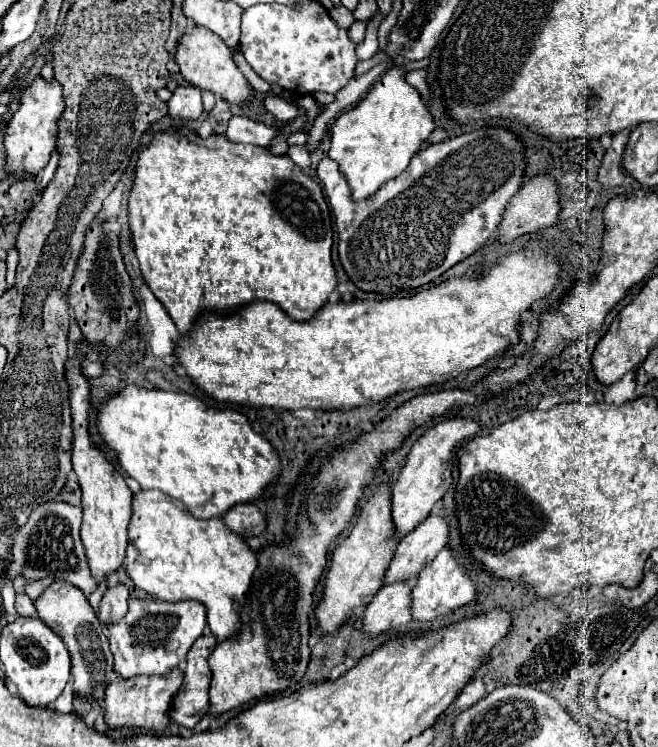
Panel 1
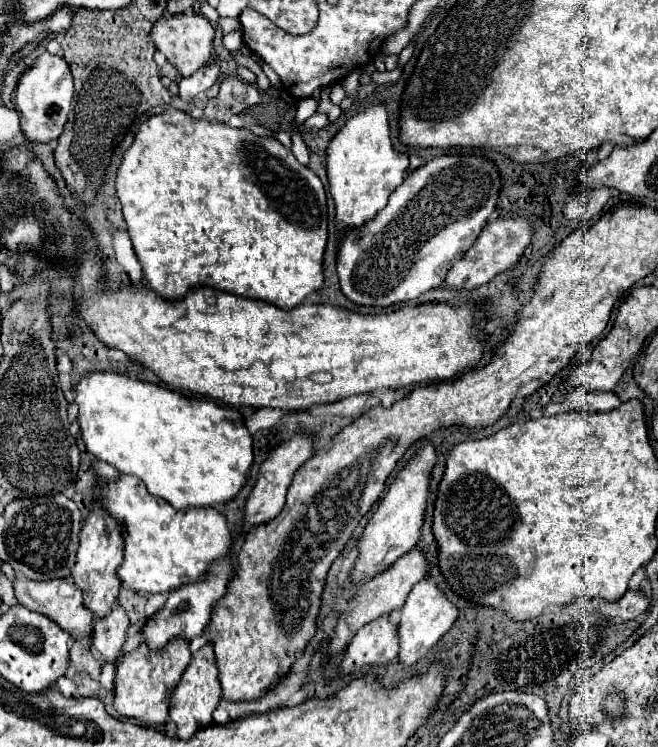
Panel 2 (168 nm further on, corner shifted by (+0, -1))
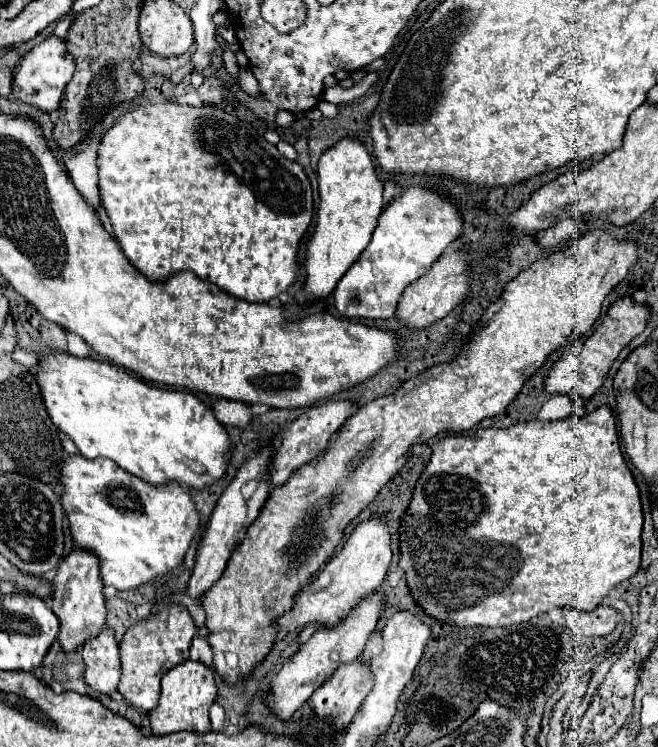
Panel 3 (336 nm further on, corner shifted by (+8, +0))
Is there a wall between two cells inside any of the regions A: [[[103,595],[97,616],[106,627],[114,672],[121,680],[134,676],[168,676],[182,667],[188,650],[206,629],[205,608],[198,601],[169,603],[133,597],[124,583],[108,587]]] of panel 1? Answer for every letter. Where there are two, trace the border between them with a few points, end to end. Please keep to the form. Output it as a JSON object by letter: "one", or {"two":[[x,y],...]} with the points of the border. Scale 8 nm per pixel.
{"A":{"two":[[130,596],[127,599],[127,611],[117,620],[109,622],[105,626]]}}

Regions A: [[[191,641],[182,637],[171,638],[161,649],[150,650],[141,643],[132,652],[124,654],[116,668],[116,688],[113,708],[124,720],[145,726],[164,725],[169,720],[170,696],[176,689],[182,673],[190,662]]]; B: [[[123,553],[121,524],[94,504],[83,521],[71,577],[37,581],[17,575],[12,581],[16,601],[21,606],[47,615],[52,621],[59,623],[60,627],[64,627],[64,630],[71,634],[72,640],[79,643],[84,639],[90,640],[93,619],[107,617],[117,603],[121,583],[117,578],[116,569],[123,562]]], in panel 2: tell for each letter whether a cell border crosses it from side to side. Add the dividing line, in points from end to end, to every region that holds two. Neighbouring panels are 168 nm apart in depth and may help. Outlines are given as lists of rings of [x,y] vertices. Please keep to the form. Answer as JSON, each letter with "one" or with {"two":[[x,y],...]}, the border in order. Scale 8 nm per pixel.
{"A":"one","B":{"two":[[71,577],[70,579],[81,590],[83,605],[94,617]]}}

